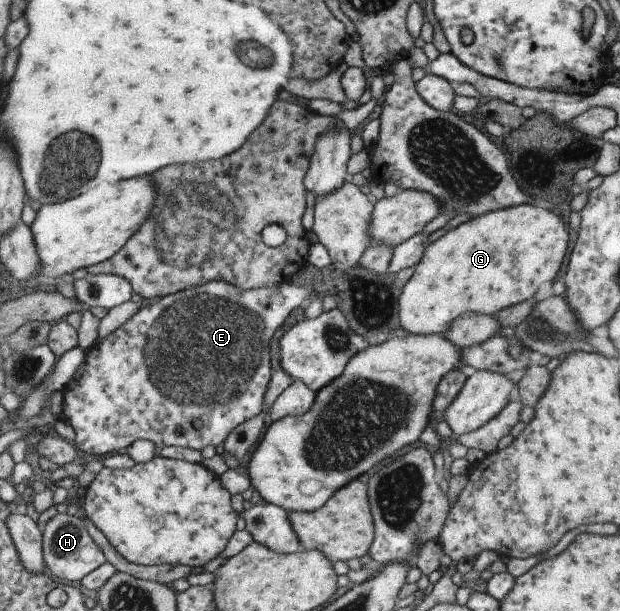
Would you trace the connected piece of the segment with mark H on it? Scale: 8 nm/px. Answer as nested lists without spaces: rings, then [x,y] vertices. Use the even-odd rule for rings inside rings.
[[[66,512],[57,513],[47,521],[41,531],[41,550],[43,565],[48,567],[53,575],[62,581],[79,581],[83,575],[96,569],[104,559],[103,551],[94,543],[85,530],[81,519]]]

